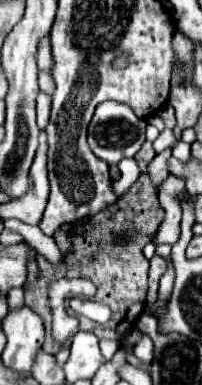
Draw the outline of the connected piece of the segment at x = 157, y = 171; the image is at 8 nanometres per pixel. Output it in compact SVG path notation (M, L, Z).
M172 147L164 149L162 153L158 153L150 165L148 165L148 175L150 175L150 181L154 183L156 189L160 189L160 185L168 179L170 171L168 171L168 159L172 157Z

